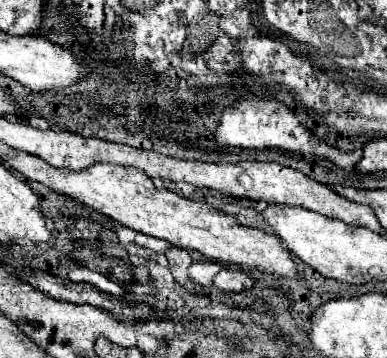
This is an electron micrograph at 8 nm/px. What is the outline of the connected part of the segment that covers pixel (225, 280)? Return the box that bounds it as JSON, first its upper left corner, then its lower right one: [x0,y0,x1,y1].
[214,268,254,292]

